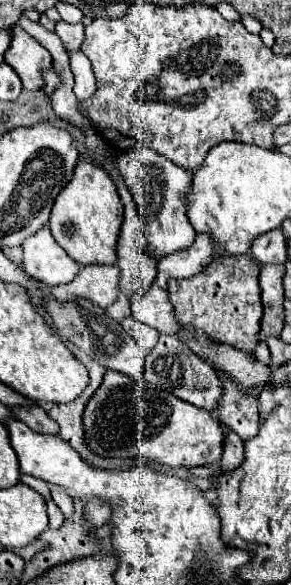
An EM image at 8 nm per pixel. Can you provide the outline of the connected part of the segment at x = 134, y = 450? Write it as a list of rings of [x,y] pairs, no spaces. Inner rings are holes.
[[[106,372],[100,388],[88,400],[86,410],[82,414],[84,426],[84,440],[86,446],[106,458],[146,458],[150,462],[168,466],[168,468],[190,468],[190,466],[210,466],[218,468],[220,454],[222,454],[222,422],[206,410],[198,410],[196,406],[158,390],[146,380],[134,380],[130,376],[118,372]]]

